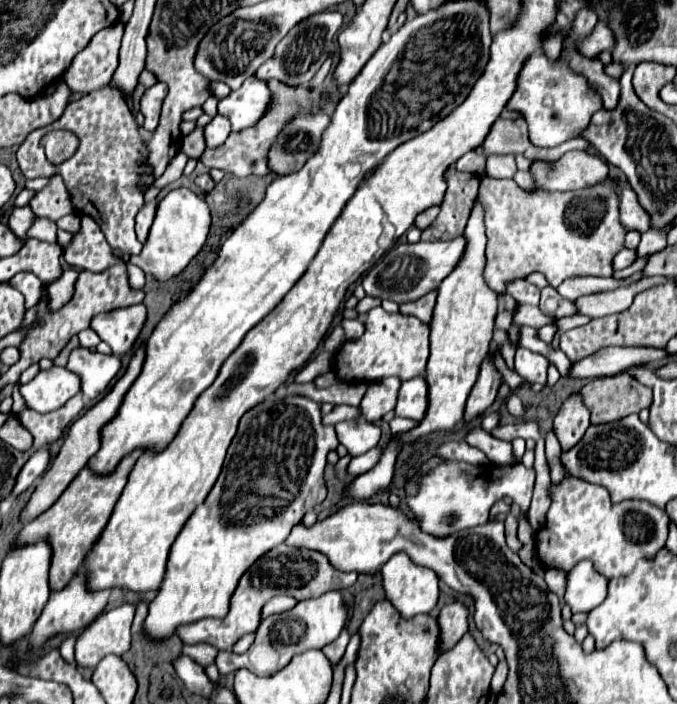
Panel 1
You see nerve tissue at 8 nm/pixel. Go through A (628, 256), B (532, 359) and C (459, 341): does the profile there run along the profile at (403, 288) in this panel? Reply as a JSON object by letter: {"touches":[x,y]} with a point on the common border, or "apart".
{"A":"apart","B":"apart","C":{"touches":[458,262]}}

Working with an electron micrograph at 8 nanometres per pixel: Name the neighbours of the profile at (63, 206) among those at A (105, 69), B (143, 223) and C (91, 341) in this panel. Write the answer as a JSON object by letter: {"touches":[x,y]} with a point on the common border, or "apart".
{"A":"apart","B":"apart","C":"apart"}

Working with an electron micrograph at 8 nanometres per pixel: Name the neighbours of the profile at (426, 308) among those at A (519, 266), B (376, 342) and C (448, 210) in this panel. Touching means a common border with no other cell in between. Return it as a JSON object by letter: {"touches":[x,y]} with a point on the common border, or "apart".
{"A":"apart","B":{"touches":[414,317]},"C":"apart"}

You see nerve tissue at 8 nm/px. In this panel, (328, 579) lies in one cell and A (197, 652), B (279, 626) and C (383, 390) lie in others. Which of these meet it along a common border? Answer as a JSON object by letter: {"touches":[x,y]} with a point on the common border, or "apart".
{"A":{"touches":[203,642]},"B":{"touches":[319,595]},"C":"apart"}

